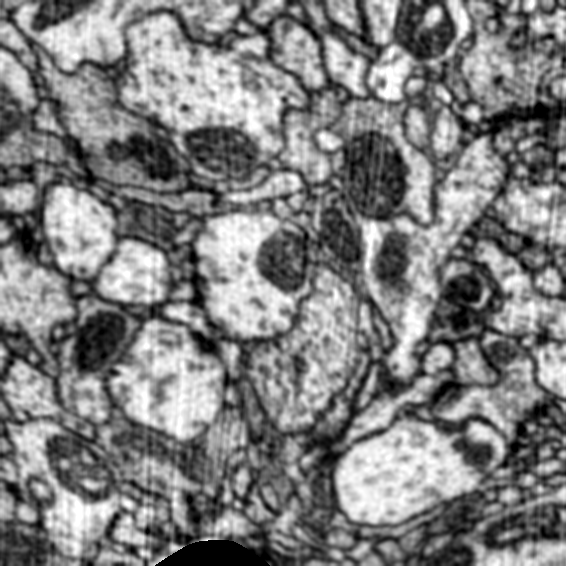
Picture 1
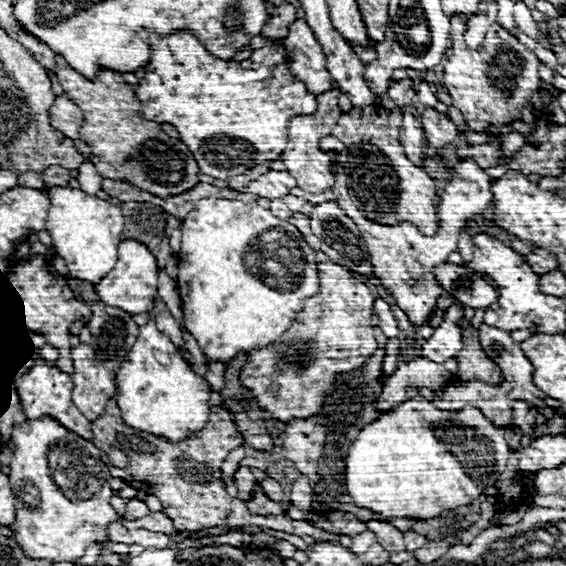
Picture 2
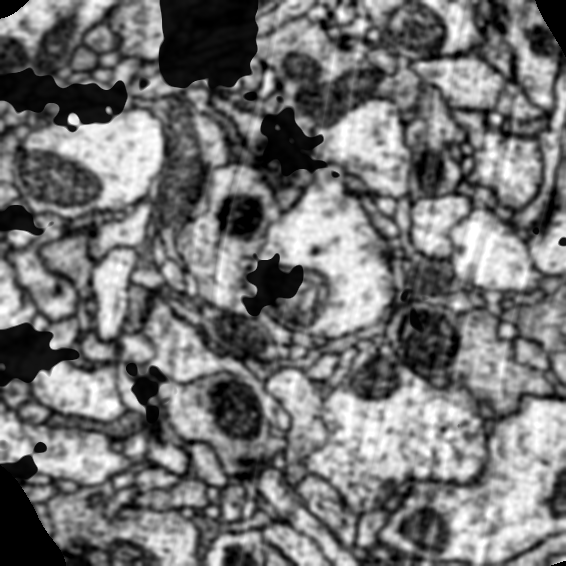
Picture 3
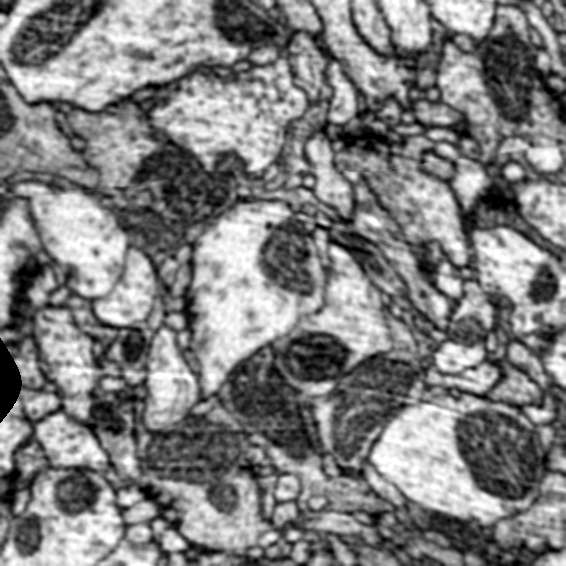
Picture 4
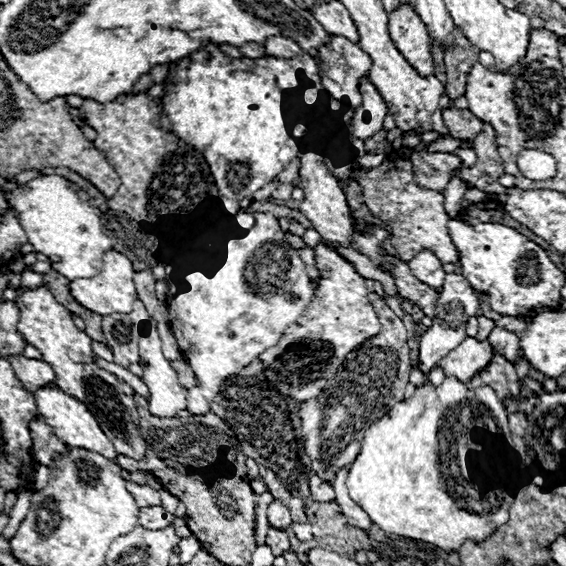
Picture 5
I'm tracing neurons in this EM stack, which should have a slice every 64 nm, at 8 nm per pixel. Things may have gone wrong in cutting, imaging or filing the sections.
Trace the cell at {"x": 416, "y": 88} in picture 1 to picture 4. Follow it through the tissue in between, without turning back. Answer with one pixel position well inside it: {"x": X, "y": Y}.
{"x": 391, "y": 114}

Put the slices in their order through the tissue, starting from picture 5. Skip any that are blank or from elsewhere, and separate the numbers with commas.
5, 4, 3, 2, 1

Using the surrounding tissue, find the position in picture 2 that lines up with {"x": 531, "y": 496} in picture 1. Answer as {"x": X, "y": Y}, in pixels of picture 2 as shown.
{"x": 524, "y": 510}

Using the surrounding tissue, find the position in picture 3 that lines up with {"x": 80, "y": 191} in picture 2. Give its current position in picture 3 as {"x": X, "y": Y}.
{"x": 499, "y": 288}

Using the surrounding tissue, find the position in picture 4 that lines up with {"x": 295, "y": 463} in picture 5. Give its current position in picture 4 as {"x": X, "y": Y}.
{"x": 310, "y": 444}

